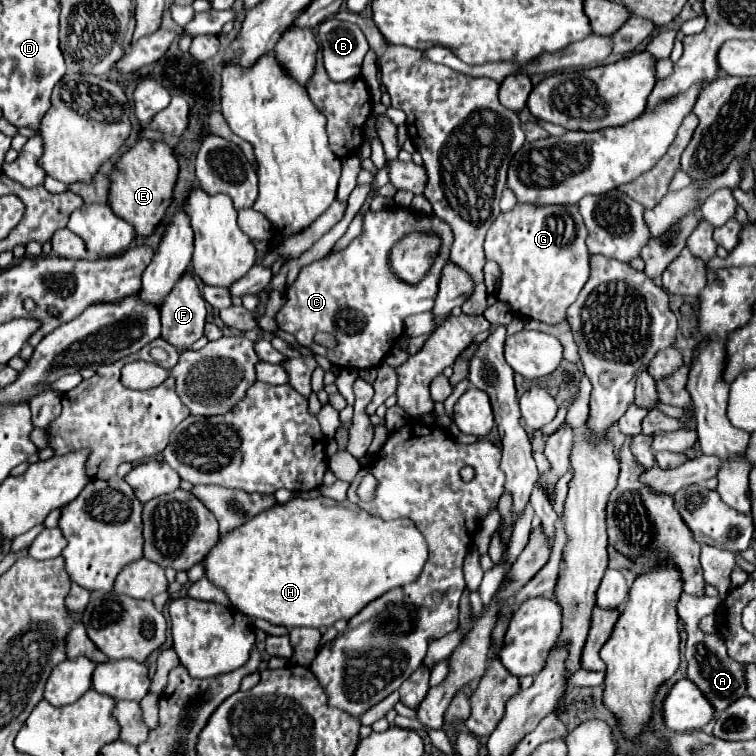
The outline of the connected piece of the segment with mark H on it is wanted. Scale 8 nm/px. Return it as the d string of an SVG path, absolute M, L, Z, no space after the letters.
M295 498L289 500L287 504L275 504L273 508L261 512L259 516L251 518L247 524L241 524L239 528L227 532L221 536L221 540L215 544L215 548L211 548L211 552L205 556L203 566L205 566L205 576L209 578L211 584L215 584L217 588L225 590L231 606L235 606L237 610L241 610L243 614L251 616L251 618L263 618L271 624L279 624L279 626L287 626L287 628L295 628L295 626L311 626L311 628L321 628L321 626L333 626L337 620L345 618L353 618L359 610L363 610L371 600L379 598L383 592L395 588L395 586L405 586L417 580L423 564L427 560L427 544L425 538L419 534L419 530L415 528L415 524L411 520L391 520L385 522L377 516L367 514L365 510L361 510L359 506L345 500L336 502L329 498Z

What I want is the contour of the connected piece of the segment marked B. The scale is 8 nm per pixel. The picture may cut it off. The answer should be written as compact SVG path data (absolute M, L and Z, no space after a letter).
M329 18L317 28L323 46L323 66L331 80L343 82L361 74L361 62L369 44L357 24Z

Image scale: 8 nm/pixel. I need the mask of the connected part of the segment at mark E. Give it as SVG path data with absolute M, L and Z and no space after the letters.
M139 140L127 154L117 162L117 170L111 174L109 204L117 216L123 216L139 236L151 236L161 224L171 200L173 186L177 182L179 166L171 146L155 140Z

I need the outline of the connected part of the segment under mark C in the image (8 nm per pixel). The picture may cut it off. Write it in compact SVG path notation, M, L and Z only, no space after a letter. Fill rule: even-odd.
M397 206L381 212L369 210L365 214L363 234L345 250L327 254L325 258L301 268L297 280L285 292L285 304L277 314L277 324L281 330L293 334L297 344L311 346L337 368L375 368L403 334L405 318L433 308L439 274L449 260L451 242L451 228L437 216L417 216L417 212ZM423 228L435 228L433 232L441 238L441 250L439 256L435 256L435 264L431 264L431 272L423 276L421 284L407 284L391 272L389 254L407 232L419 232ZM317 332L335 336L337 346L325 348L315 344L311 338Z

